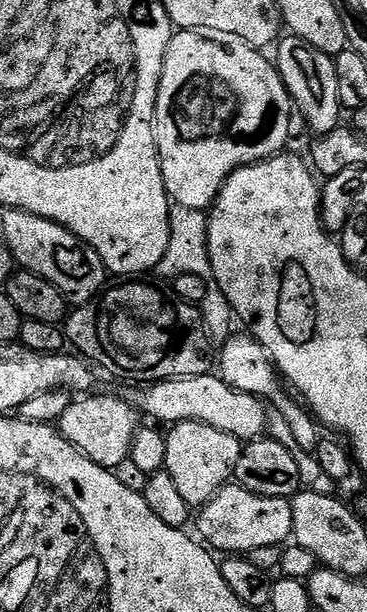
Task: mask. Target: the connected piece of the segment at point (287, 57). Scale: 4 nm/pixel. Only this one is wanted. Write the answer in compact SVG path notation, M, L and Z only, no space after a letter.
M294 37L280 38L278 47L279 56L274 56L273 62L279 68L279 76L285 81L287 91L291 94L292 104L297 108L298 114L299 111L303 114L304 121L315 130L316 136L328 135L341 123L334 58L321 53L321 49L309 45L304 39Z

